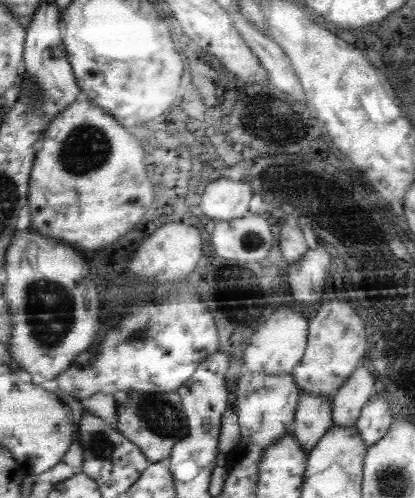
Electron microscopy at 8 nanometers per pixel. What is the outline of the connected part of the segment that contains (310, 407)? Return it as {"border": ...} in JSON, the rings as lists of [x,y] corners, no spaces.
{"border":[[[300,392],[292,435],[303,446],[306,454],[311,452],[317,443],[320,443],[334,424],[332,398],[323,396],[323,394]]]}

